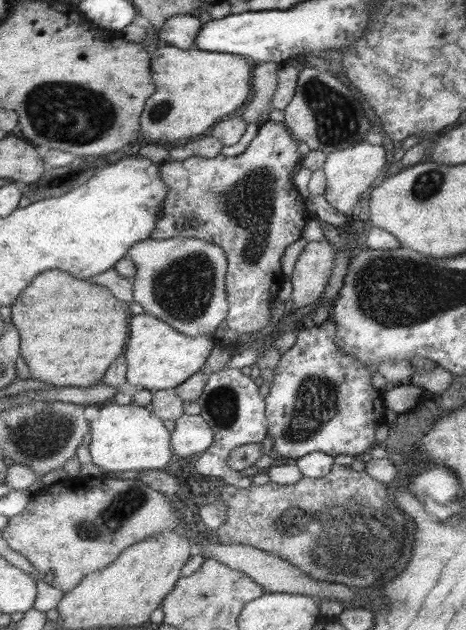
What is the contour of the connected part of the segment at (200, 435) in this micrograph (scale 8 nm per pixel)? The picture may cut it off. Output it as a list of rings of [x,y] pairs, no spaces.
[[[182,414],[174,421],[170,444],[179,460],[188,460],[196,453],[204,453],[211,440],[212,431],[199,415]]]

